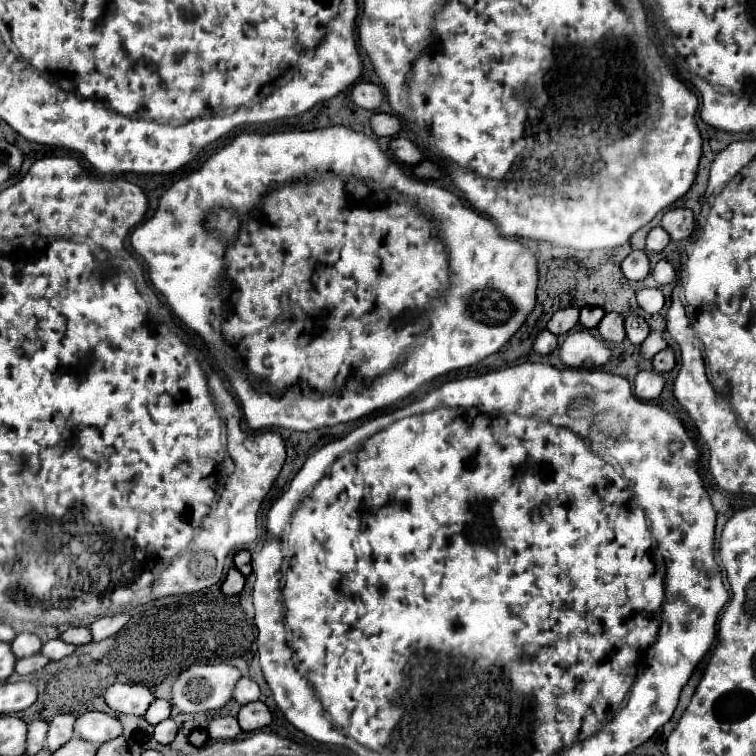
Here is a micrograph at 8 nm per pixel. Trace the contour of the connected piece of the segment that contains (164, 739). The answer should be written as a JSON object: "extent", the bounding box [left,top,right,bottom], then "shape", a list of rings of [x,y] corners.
{"extent":[155,719,177,745],"shape":[[[165,719],[155,727],[155,739],[161,745],[169,745],[177,735],[177,723],[173,719]]]}

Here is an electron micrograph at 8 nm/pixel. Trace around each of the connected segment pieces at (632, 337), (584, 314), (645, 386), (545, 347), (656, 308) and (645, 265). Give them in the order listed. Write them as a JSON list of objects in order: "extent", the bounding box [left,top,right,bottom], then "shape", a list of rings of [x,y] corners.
[{"extent":[625,315,649,345],"shape":[[[629,315],[625,317],[625,331],[627,331],[627,339],[635,345],[641,345],[647,335],[649,335],[649,325],[645,323],[643,317],[639,315]]]},{"extent":[579,307,605,329],"shape":[[[583,307],[581,309],[581,317],[579,317],[579,323],[585,327],[585,329],[591,329],[591,327],[597,327],[599,321],[603,319],[605,311],[601,307]]]},{"extent":[635,371,663,401],"shape":[[[641,371],[635,377],[635,395],[643,401],[653,401],[663,389],[663,377],[655,371]]]},{"extent":[533,329,557,355],"shape":[[[547,329],[541,331],[541,335],[535,339],[535,345],[533,345],[533,349],[541,355],[549,355],[555,347],[557,347],[557,337],[553,333],[549,333]]]},{"extent":[637,289,665,315],"shape":[[[641,289],[641,291],[637,291],[637,303],[645,313],[653,315],[653,313],[661,311],[665,297],[663,297],[661,289]]]},{"extent":[621,251,649,281],"shape":[[[633,251],[629,257],[623,259],[621,271],[631,281],[643,281],[649,275],[649,259],[645,251]]]}]

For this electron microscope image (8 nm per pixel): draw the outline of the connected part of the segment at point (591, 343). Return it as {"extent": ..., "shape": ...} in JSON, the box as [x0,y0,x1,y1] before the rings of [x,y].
{"extent":[559,331,611,369],"shape":[[[573,331],[567,335],[559,349],[559,359],[571,369],[601,367],[609,361],[611,351],[603,339],[593,337],[589,331]]]}

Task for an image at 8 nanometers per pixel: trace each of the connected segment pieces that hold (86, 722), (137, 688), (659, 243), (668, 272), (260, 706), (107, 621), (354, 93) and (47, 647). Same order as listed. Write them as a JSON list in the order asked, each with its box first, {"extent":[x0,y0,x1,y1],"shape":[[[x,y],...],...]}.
[{"extent":[75,711,123,745],"shape":[[[87,711],[83,713],[77,723],[75,723],[75,735],[91,741],[95,745],[103,745],[107,741],[111,741],[113,737],[121,735],[123,727],[117,721],[117,717],[111,717],[107,713],[99,713],[99,711]]]},{"extent":[105,683,153,715],"shape":[[[115,683],[105,691],[105,703],[119,715],[145,715],[153,699],[153,693],[143,685]]]},{"extent":[645,227,669,253],"shape":[[[655,227],[655,229],[651,229],[649,235],[647,235],[645,249],[647,249],[647,251],[653,251],[653,253],[661,253],[667,243],[669,243],[669,235],[667,235],[661,227]]]},{"extent":[651,261,675,285],"shape":[[[659,261],[651,275],[655,277],[655,281],[659,285],[667,285],[667,283],[671,283],[675,279],[675,269],[673,269],[673,265],[669,261]]]},{"extent":[237,701,271,731],"shape":[[[253,701],[253,703],[247,703],[245,707],[239,709],[237,719],[239,719],[239,725],[243,731],[257,731],[257,729],[263,729],[271,723],[271,713],[265,703]]]},{"extent":[89,613,129,641],"shape":[[[117,613],[117,615],[101,617],[101,619],[93,621],[89,625],[89,631],[93,635],[93,641],[103,641],[103,639],[115,635],[127,621],[129,621],[129,615],[125,615],[125,613]]]},{"extent":[351,81,383,111],"shape":[[[358,81],[351,87],[351,99],[357,107],[375,111],[383,101],[383,91],[379,85],[373,85],[367,81]]]},{"extent":[41,639,75,661],"shape":[[[51,639],[51,641],[47,641],[47,643],[41,647],[41,653],[43,653],[49,661],[59,661],[59,659],[71,655],[73,651],[75,651],[75,645],[69,645],[69,643],[61,641],[61,639]]]}]

